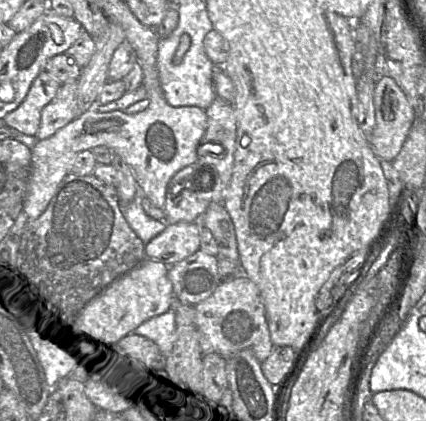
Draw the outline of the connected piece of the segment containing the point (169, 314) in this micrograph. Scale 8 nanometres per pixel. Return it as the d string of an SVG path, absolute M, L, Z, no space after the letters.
M174 306L159 316L150 318L138 326L134 335L143 336L153 341L164 359L168 360L177 340L176 313Z

